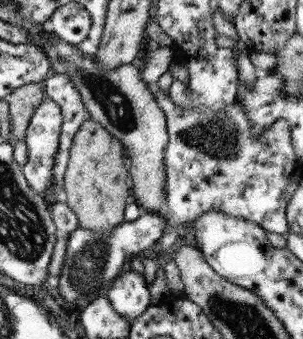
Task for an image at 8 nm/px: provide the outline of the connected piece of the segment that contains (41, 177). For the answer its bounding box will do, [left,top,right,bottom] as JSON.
[21,98,64,201]

